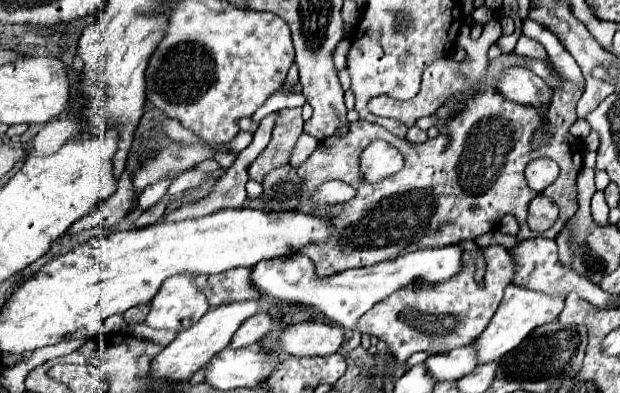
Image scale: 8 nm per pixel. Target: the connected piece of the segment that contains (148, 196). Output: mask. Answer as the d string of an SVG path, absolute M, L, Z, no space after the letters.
M170 175L170 177L166 177L164 181L154 183L154 185L150 185L150 187L144 189L144 193L138 197L138 213L150 209L152 205L156 205L156 203L164 197L164 193L166 193L166 189L168 189L172 177L174 177L174 175Z

